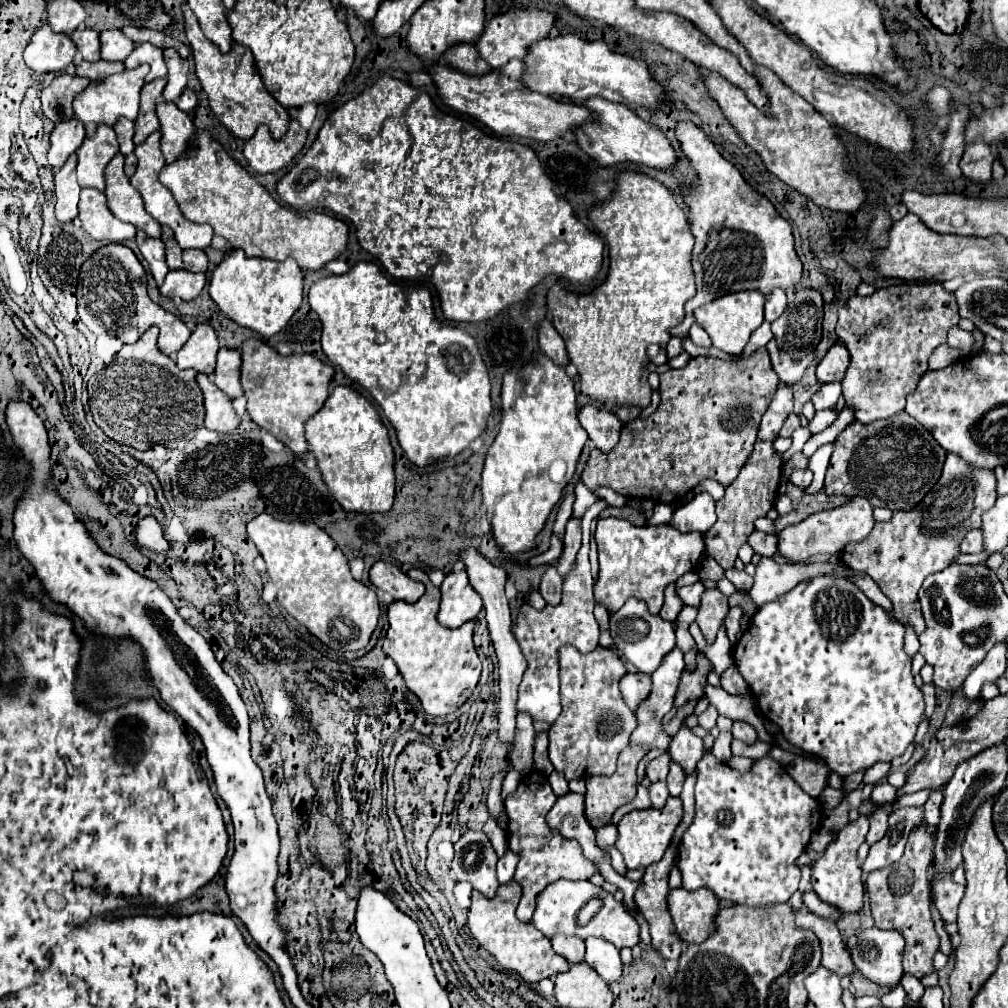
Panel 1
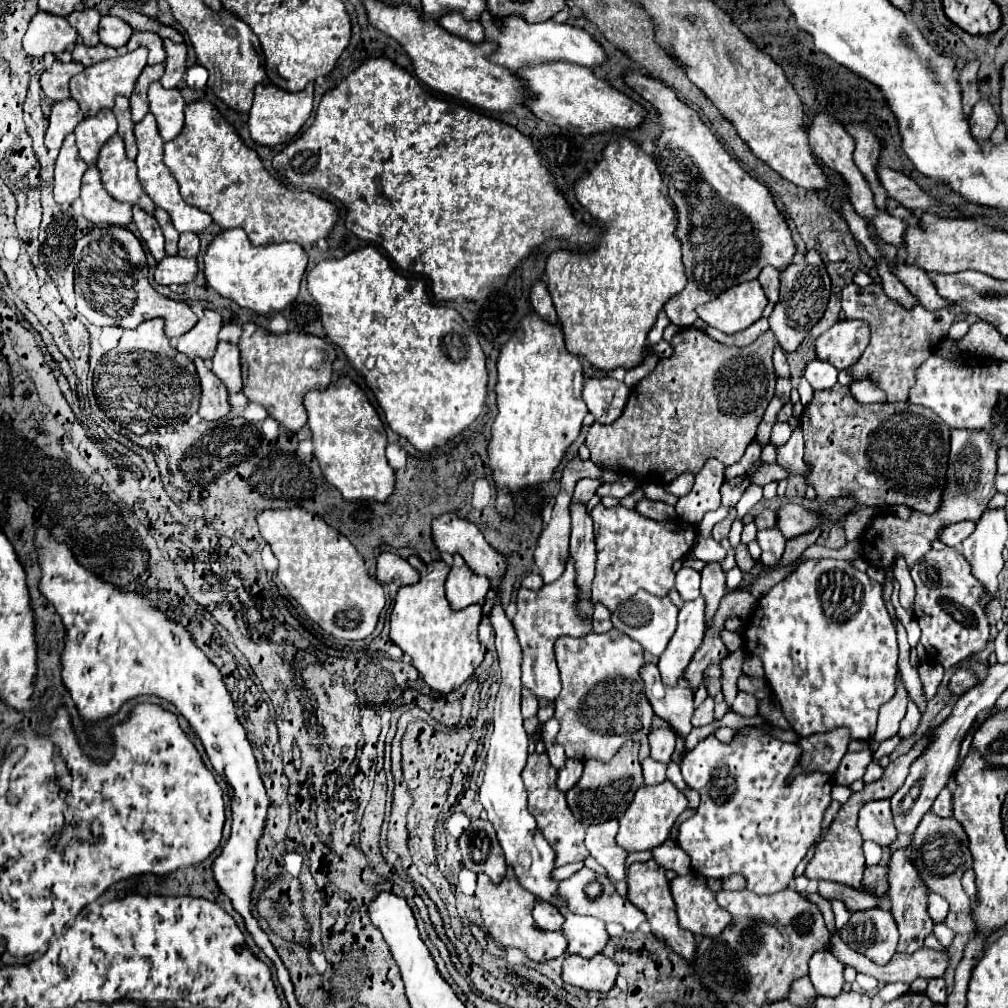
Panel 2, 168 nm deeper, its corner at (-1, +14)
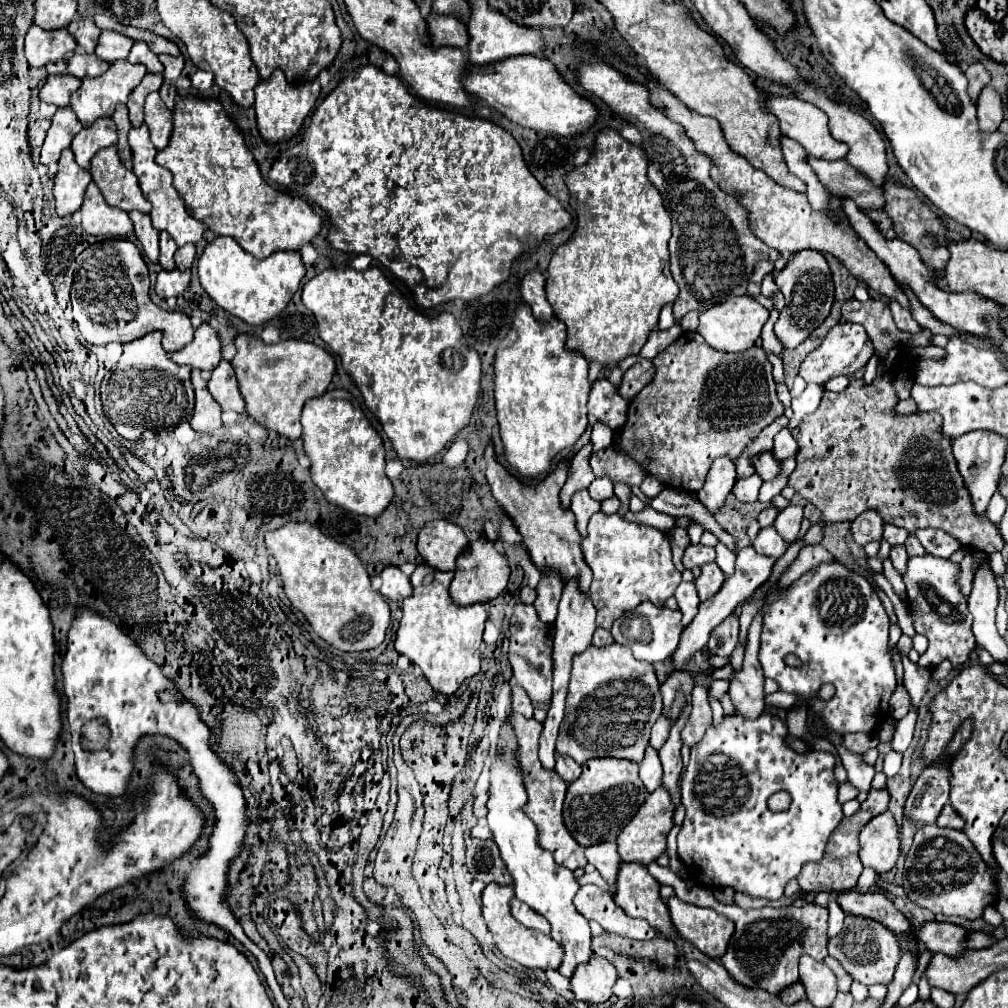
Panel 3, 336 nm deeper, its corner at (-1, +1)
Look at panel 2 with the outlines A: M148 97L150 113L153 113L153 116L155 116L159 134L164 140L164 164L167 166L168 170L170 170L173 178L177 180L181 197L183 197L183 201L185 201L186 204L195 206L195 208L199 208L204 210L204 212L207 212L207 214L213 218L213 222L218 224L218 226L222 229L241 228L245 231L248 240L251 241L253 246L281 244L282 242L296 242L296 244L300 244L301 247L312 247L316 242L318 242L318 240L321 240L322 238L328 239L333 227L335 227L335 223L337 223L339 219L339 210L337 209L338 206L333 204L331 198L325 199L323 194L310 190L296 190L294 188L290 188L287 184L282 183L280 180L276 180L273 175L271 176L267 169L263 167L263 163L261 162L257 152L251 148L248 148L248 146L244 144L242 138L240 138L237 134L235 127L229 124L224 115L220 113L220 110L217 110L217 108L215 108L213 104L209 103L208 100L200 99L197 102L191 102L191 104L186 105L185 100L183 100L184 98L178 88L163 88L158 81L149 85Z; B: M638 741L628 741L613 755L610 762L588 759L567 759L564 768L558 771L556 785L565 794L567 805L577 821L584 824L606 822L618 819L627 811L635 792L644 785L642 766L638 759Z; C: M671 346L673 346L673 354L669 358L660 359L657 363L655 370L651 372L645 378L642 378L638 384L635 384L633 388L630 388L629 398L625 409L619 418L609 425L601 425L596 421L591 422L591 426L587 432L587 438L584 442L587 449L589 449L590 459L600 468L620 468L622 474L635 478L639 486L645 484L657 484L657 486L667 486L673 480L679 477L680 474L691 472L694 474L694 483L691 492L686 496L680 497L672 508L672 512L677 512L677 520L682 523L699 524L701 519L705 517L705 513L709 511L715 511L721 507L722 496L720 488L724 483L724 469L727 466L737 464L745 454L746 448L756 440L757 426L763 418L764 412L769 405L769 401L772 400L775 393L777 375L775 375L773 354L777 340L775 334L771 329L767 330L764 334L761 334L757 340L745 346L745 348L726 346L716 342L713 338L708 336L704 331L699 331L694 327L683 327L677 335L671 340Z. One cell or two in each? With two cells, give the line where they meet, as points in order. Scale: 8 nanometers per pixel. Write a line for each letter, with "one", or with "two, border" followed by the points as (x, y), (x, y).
A: two, border (186, 105), (183, 109), (182, 129), (173, 139), (164, 143)
B: two, border (584, 761), (580, 777), (565, 794)
C: two, border (726, 466), (717, 458), (711, 457), (696, 475)

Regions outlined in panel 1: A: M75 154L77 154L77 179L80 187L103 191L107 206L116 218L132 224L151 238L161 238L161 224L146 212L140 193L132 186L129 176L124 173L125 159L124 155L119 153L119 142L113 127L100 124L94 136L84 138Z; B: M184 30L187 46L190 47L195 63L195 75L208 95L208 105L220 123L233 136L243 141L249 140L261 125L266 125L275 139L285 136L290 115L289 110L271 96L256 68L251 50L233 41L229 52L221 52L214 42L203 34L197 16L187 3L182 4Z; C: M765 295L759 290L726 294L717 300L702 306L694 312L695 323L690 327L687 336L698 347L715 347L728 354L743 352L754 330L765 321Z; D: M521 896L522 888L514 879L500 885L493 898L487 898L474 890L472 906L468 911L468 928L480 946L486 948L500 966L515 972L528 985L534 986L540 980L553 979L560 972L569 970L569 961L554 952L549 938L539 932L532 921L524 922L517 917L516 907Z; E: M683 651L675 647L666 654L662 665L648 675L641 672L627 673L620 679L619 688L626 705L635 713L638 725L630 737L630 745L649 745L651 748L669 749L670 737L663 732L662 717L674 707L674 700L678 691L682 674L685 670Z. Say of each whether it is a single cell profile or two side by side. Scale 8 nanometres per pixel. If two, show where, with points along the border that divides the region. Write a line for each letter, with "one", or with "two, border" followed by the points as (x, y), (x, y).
A: two, border (118, 153), (103, 169), (103, 190)
B: one
C: two, border (695, 323), (705, 331), (712, 345)
D: one
E: two, border (651, 675), (652, 684), (650, 692), (635, 712)

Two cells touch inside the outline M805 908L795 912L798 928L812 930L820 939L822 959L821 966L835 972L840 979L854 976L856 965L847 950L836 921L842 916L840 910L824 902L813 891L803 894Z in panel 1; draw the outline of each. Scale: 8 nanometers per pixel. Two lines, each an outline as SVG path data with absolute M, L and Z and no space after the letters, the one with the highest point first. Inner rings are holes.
M813 890L803 894L803 901L805 909L808 909L809 912L813 912L813 914L816 914L817 916L831 918L837 921L840 916L843 915L838 908L827 904L821 898L819 898L819 896Z
M804 908L795 912L795 923L798 928L812 930L820 939L821 966L835 972L840 979L842 977L851 979L854 976L854 973L857 972L856 965L841 939L841 933L836 926L835 919L817 916Z

